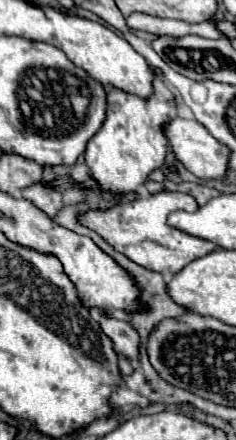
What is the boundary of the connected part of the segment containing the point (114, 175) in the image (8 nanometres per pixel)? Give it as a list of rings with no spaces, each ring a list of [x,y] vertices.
[[[156,77],[154,79],[154,95],[148,97],[148,99],[140,99],[136,95],[128,95],[124,91],[118,91],[114,89],[110,95],[108,95],[108,113],[106,113],[106,121],[104,125],[100,127],[100,131],[88,141],[88,147],[86,147],[86,165],[90,167],[90,177],[100,185],[102,191],[108,191],[108,193],[130,193],[130,191],[136,191],[144,185],[144,181],[148,179],[148,175],[154,171],[154,169],[160,169],[162,163],[164,163],[164,157],[166,157],[166,137],[160,133],[160,127],[164,123],[168,123],[170,119],[176,117],[176,97],[174,97],[174,91],[170,91],[170,87],[160,79]]]

